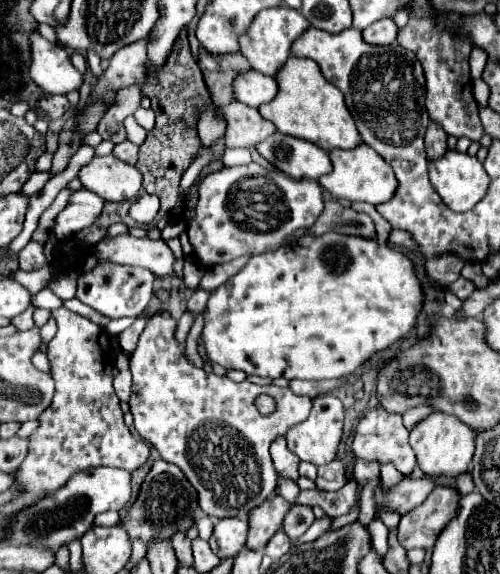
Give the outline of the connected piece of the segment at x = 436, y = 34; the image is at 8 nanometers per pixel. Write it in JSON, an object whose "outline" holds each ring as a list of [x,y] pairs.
{"outline":[[[410,18],[408,26],[398,32],[398,44],[406,50],[412,50],[424,66],[426,76],[426,110],[430,120],[444,128],[448,136],[466,136],[470,140],[480,140],[484,130],[478,118],[478,104],[470,92],[472,82],[468,74],[468,56],[472,46],[450,32],[436,26],[432,20]]]}

